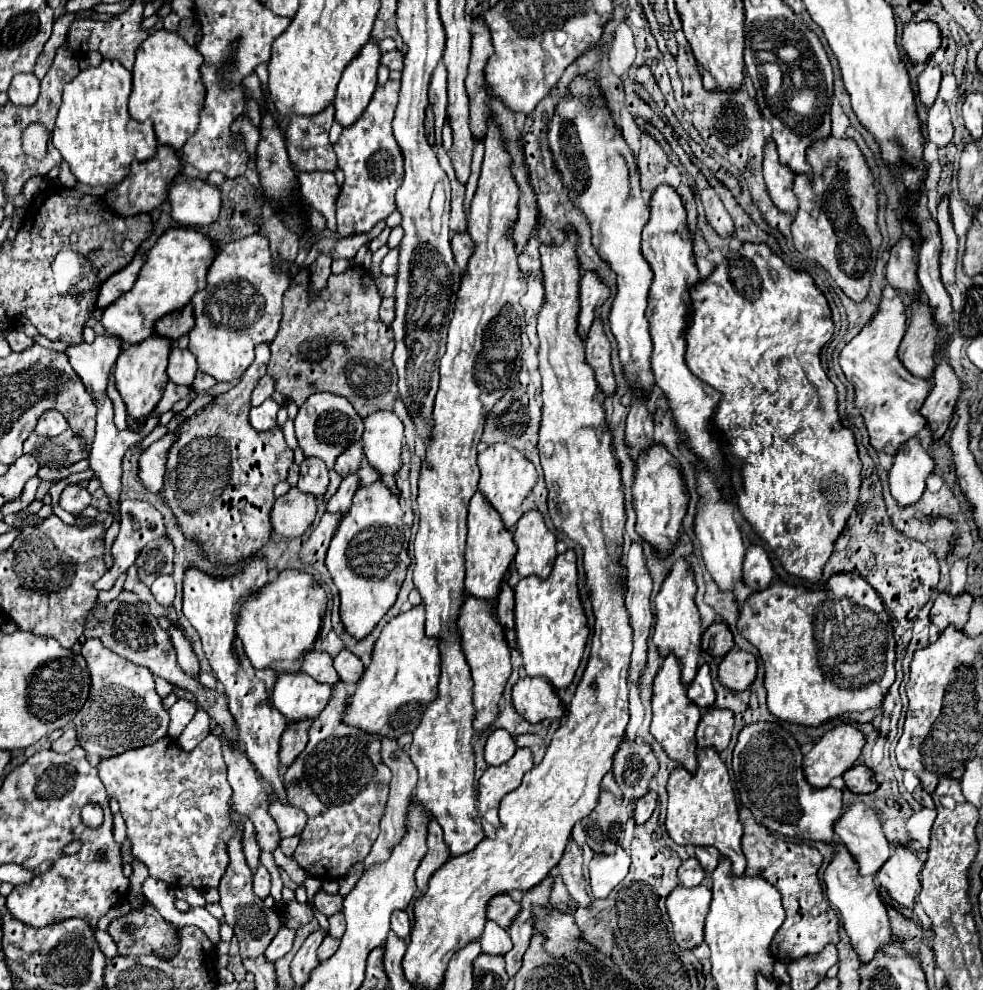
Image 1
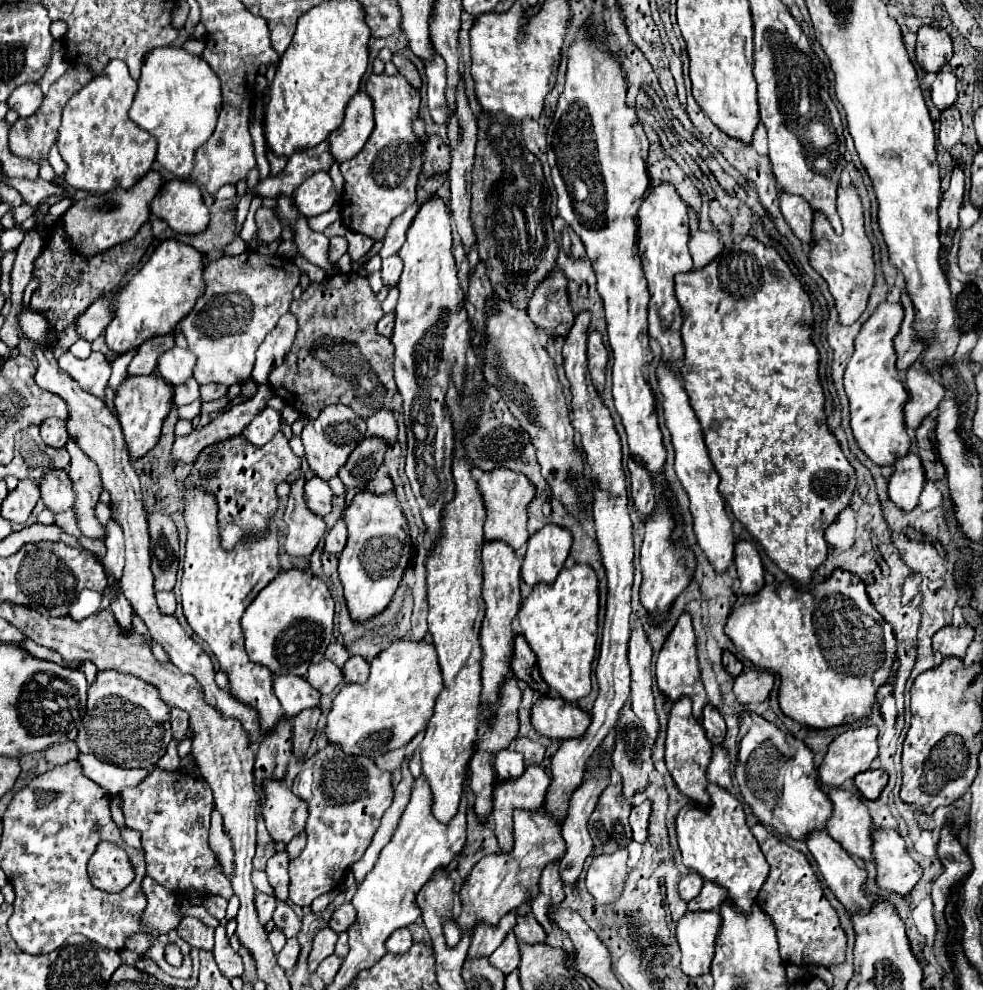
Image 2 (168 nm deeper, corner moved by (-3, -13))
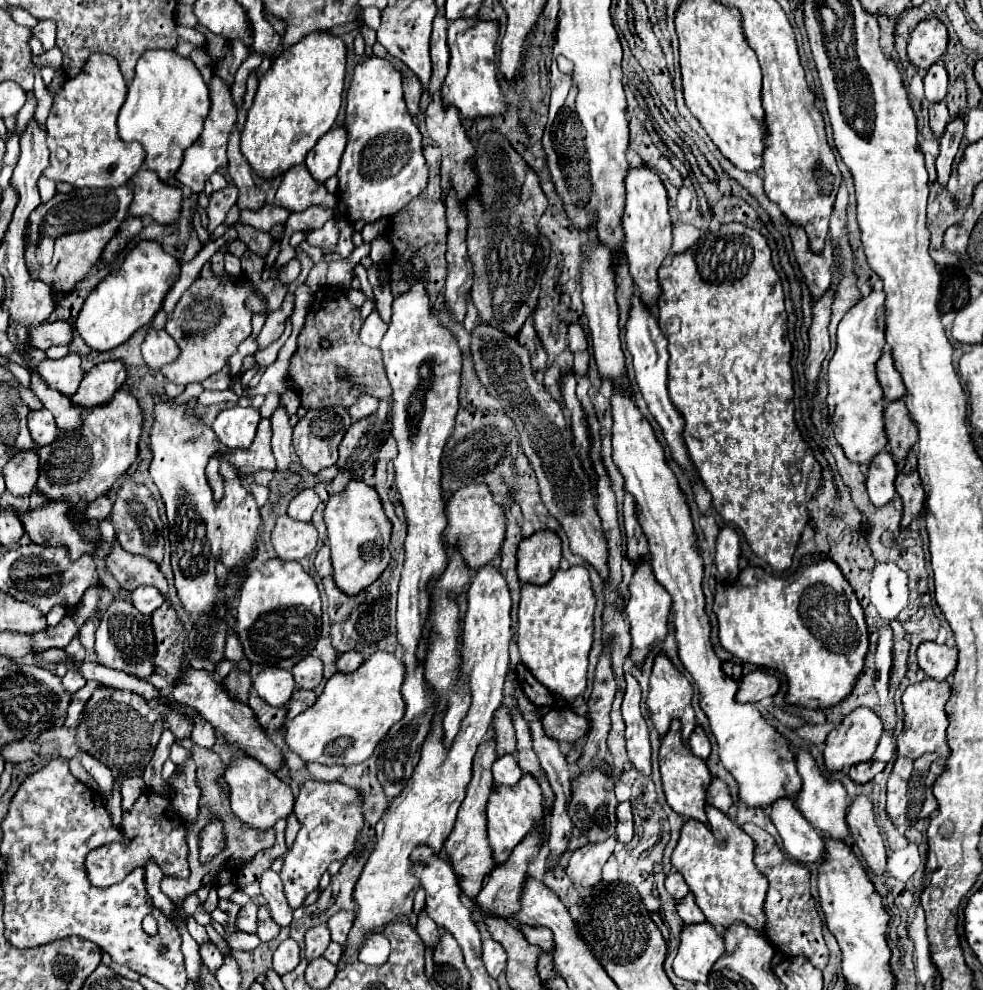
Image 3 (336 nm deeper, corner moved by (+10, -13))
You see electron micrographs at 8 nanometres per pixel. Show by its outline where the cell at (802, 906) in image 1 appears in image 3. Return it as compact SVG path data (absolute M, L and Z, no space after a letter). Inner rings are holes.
M745 823L743 831L755 841L755 865L765 877L769 879L769 889L765 897L765 937L767 941L777 947L785 957L799 957L805 955L817 969L825 969L829 961L829 951L821 935L821 917L815 907L815 899L811 895L811 885L809 885L809 869L805 865L793 863L783 855L783 851L777 847L775 839L759 829L753 823Z

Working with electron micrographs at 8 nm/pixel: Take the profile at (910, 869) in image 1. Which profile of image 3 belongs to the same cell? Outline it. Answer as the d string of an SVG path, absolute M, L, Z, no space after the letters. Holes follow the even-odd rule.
M857 797L847 811L847 825L855 845L861 849L863 859L875 875L883 875L887 871L887 853L883 847L883 839L879 827L875 823L873 803L867 797Z

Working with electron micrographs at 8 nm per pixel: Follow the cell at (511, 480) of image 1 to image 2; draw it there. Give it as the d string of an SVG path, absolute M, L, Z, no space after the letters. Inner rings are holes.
M494 469L482 475L482 479L478 481L478 491L484 499L484 509L486 509L484 541L504 541L512 549L520 549L528 541L526 509L534 497L532 483L522 473L514 473L508 469Z

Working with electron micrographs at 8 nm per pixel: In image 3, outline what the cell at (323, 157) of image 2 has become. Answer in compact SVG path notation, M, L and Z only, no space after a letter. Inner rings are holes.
M227 185L225 189L221 189L221 191L217 191L217 193L211 195L209 209L207 209L209 231L215 231L215 227L223 225L223 221L227 217L227 211L237 203L237 199L239 199L237 185Z

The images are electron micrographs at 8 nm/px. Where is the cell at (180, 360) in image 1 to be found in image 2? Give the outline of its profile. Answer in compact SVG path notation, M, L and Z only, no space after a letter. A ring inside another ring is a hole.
M174 345L172 349L162 353L156 367L158 367L158 373L176 387L176 385L186 383L186 379L192 377L194 365L196 365L194 353L190 349L182 349L182 347Z

